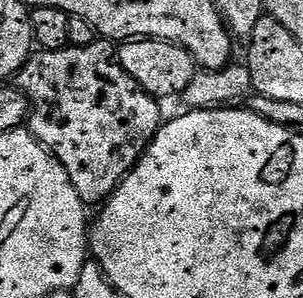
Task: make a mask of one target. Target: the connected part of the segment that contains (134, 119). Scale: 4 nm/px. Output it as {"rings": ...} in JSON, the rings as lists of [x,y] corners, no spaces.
{"rings":[[[103,38],[80,48],[68,46],[56,52],[36,51],[20,70],[17,87],[31,101],[29,124],[32,129],[63,128],[63,140],[46,141],[45,147],[59,159],[73,182],[73,190],[77,190],[87,206],[102,205],[119,187],[123,177],[143,157],[165,120],[159,113],[160,101],[129,78],[127,71],[119,65],[116,49]]]}

